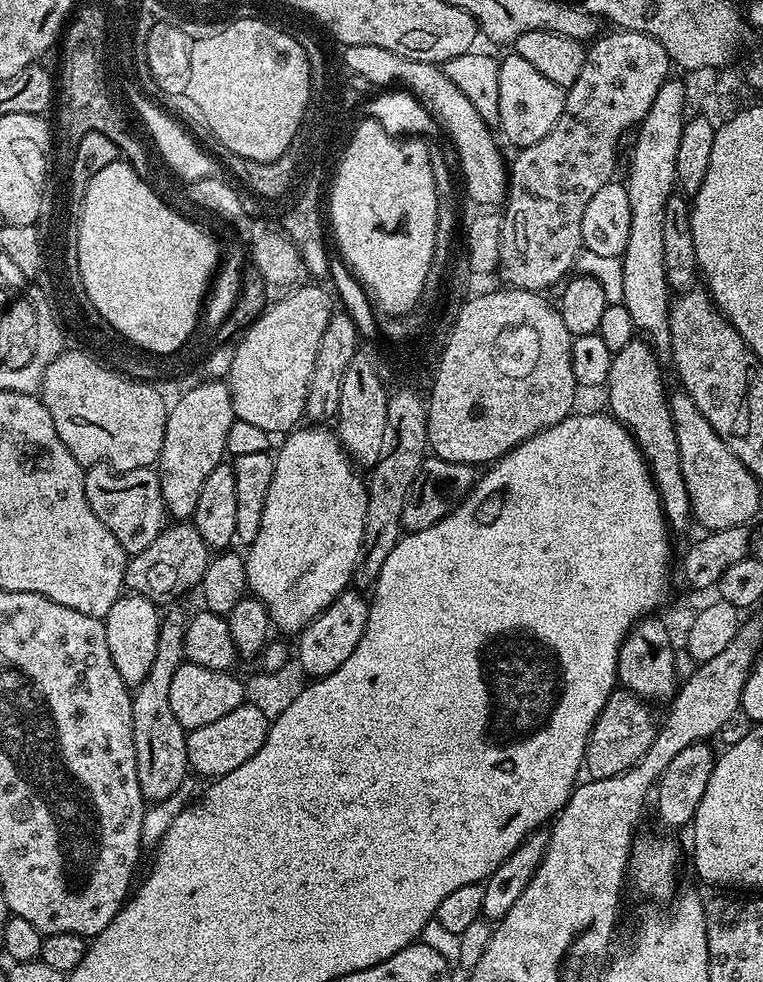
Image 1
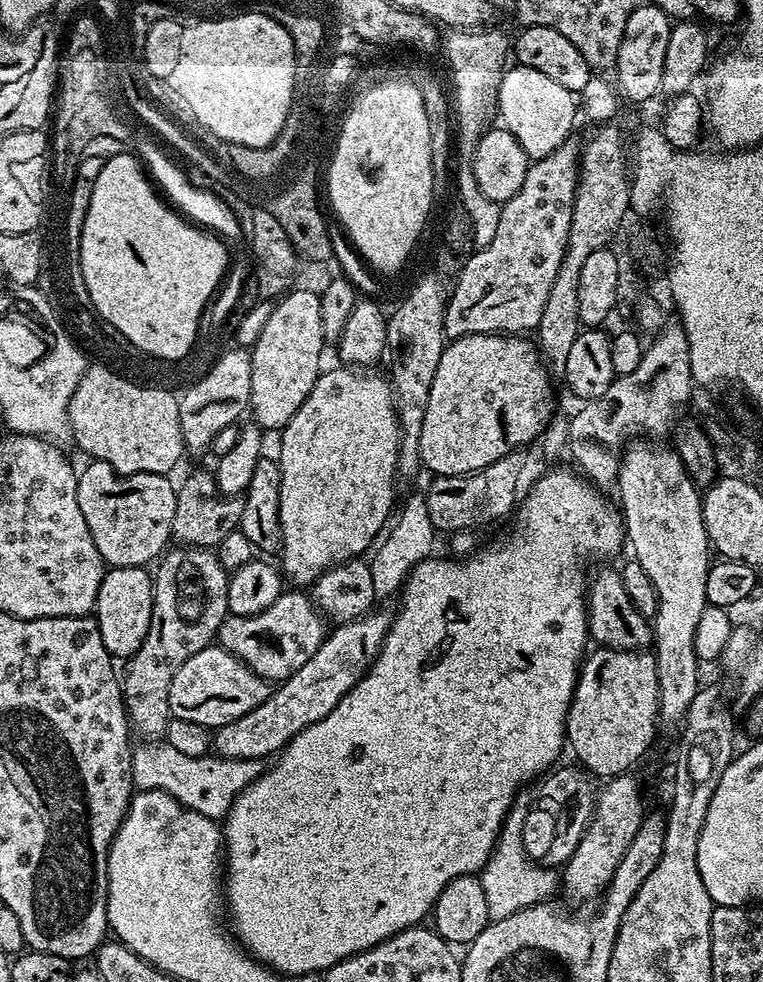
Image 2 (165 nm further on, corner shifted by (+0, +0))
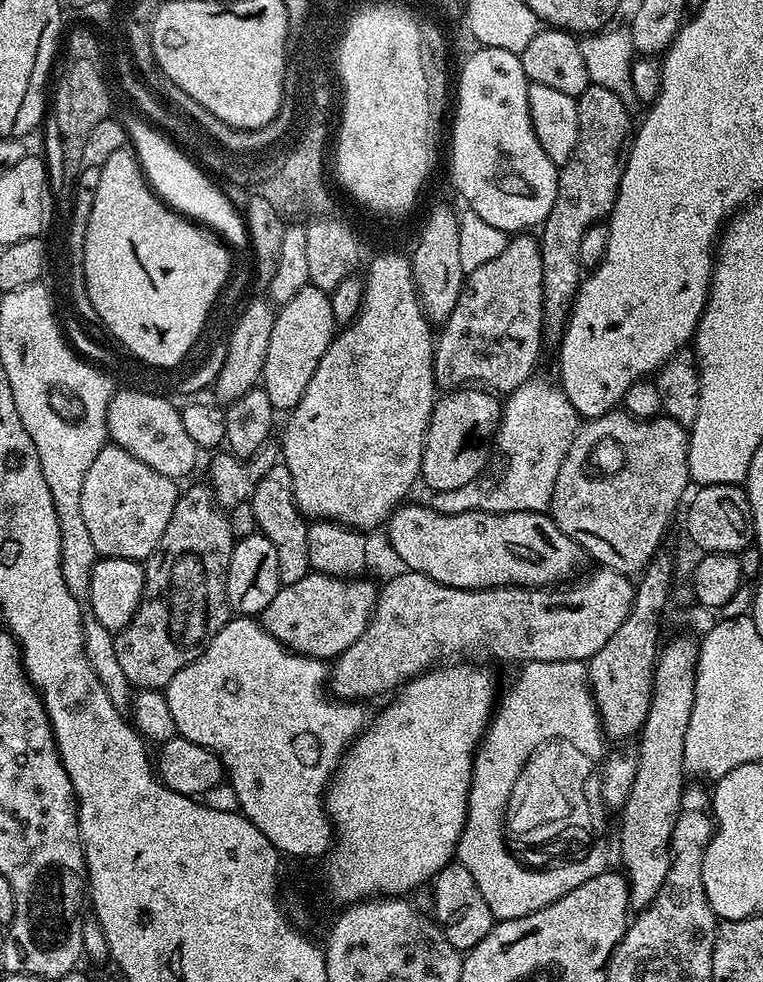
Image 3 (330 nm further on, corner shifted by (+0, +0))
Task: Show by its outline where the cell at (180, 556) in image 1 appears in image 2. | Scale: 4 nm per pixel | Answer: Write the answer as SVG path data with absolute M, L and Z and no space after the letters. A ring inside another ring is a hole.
M211 471L192 472L176 488L176 513L172 540L177 545L190 548L219 549L222 538L239 529L243 509L244 497L223 496L216 489L216 477Z

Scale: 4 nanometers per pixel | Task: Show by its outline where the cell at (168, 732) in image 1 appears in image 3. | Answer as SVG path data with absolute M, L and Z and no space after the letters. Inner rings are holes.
M207 483L192 484L177 495L166 534L162 534L160 545L144 564L144 589L138 610L127 626L115 633L114 650L129 684L140 690L167 688L170 678L201 656L218 630L228 623L230 609L224 575L230 566L233 543L234 537L225 509L216 503L216 497Z

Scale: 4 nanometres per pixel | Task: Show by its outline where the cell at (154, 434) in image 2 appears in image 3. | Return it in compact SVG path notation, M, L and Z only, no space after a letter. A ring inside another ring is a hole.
M120 390L120 399L112 397L108 403L108 434L111 443L146 462L150 470L158 470L158 474L166 474L172 480L179 481L180 476L188 476L196 468L196 443L182 427L180 408L166 398L155 400L149 395L127 395Z

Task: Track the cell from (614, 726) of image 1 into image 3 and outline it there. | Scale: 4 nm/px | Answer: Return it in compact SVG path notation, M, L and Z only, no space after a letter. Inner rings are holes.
M661 550L653 556L652 561L644 567L635 581L633 604L625 622L619 627L606 646L598 650L587 661L588 682L592 686L592 696L596 700L596 711L600 714L600 727L604 729L605 737L624 740L627 736L635 737L640 727L646 722L646 714L650 710L652 691L654 690L654 670L658 659L658 649L661 647L660 619L668 608L668 595L672 592L672 575L676 568L672 565L672 556L667 550Z

